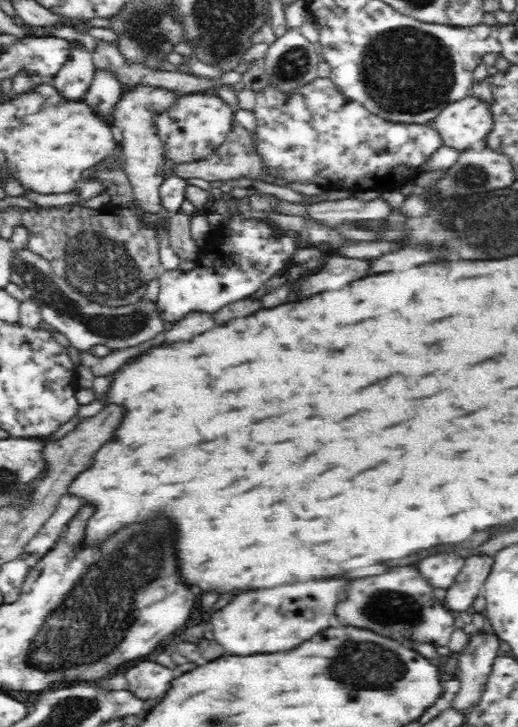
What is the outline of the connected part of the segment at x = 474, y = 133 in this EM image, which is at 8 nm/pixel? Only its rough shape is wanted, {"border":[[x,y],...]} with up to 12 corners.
{"border":[[471,95],[428,122],[442,145],[459,152],[490,134],[486,103]]}

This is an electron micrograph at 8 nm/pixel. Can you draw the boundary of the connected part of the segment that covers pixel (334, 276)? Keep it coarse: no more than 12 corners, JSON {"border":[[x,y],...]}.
{"border":[[342,255],[302,282],[300,296],[338,290],[368,276],[372,259]]}

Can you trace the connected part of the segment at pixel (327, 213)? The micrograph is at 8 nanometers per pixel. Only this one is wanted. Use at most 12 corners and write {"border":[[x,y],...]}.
{"border":[[384,198],[328,200],[306,213],[330,227],[380,221],[392,214]]}

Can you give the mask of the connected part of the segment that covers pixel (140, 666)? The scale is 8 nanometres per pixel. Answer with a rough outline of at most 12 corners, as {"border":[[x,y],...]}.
{"border":[[144,660],[126,670],[127,690],[137,698],[158,698],[174,672]]}

